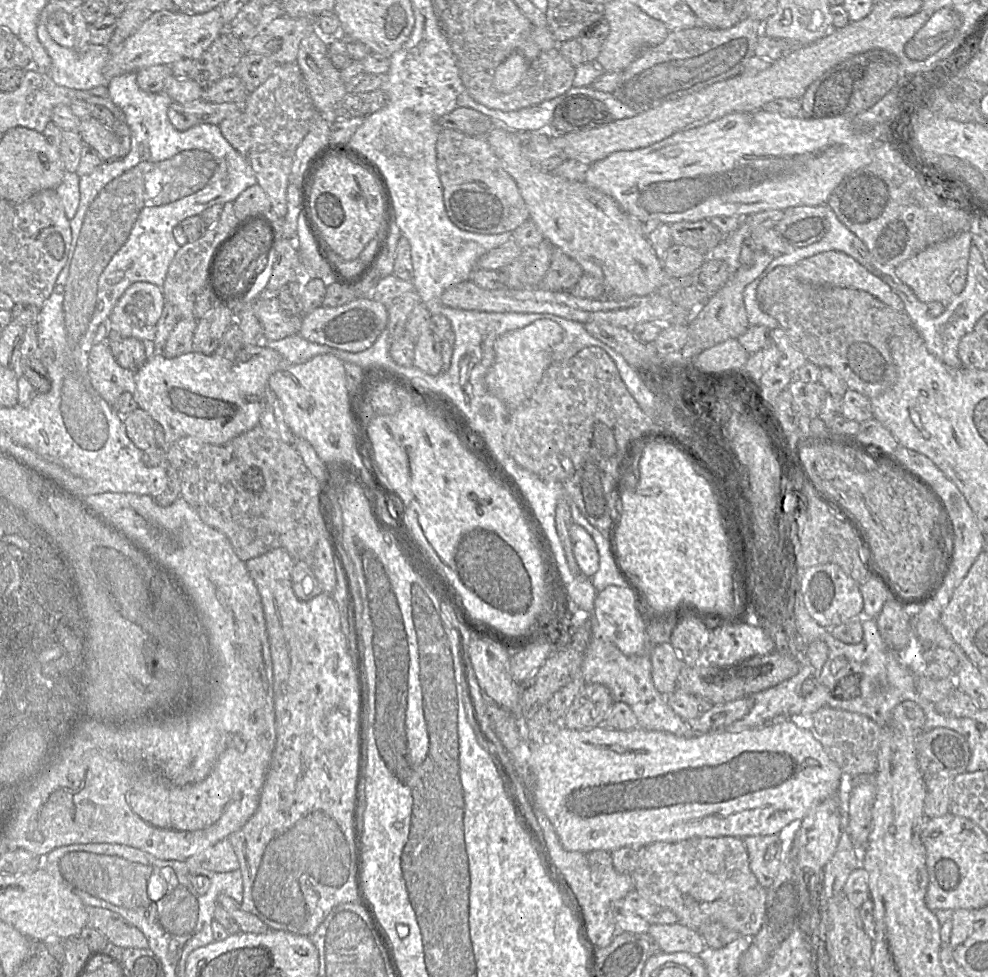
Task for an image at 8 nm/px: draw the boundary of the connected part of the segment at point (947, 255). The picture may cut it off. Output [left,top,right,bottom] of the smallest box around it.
[895,230,971,305]

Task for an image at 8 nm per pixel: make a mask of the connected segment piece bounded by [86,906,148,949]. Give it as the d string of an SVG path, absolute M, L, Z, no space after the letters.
M86 906L87 926L103 934L109 943L123 949L147 949L144 934L121 915L105 908Z

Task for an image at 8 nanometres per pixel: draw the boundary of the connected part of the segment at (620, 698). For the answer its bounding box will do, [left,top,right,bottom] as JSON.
[580,617,703,738]

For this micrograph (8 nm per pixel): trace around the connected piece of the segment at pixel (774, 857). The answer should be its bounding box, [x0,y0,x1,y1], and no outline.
[742,834,782,888]

